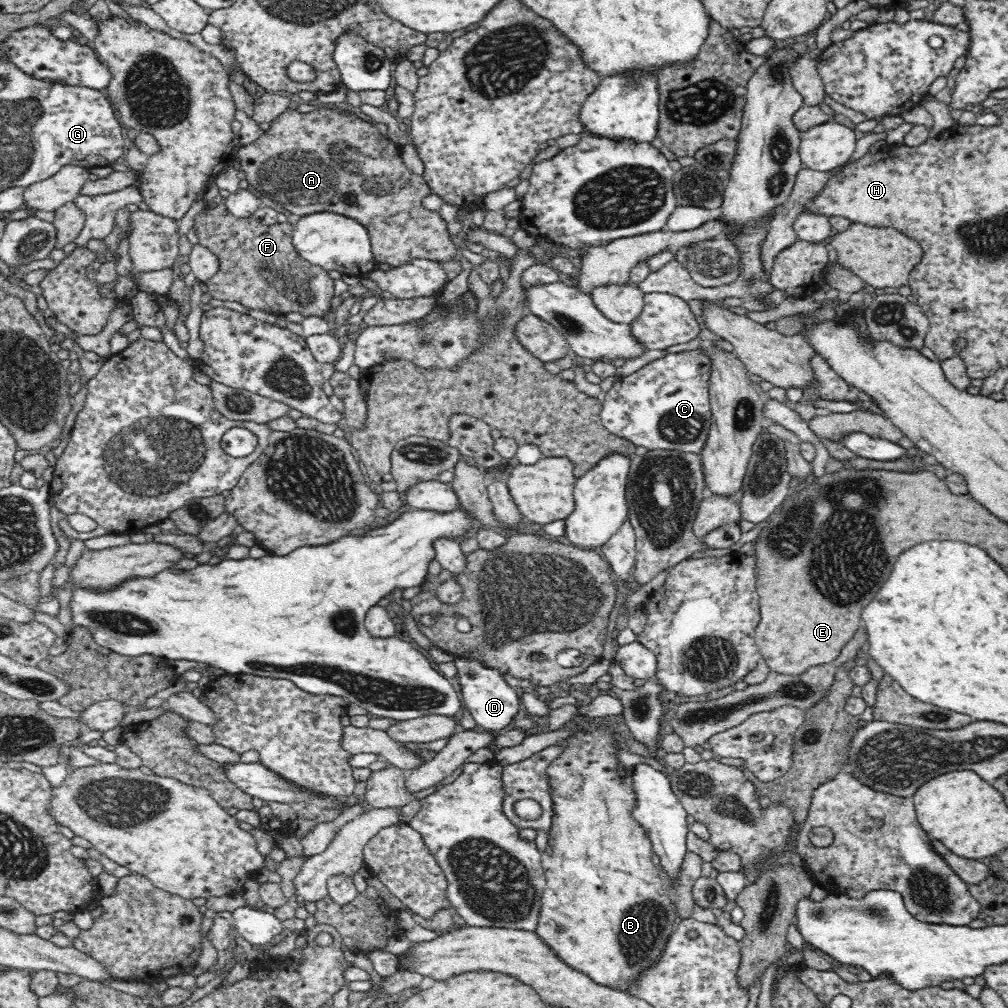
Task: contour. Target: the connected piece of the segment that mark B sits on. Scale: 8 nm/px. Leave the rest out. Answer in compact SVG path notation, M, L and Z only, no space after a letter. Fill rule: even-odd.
M572 718L560 730L567 730L570 734L568 734L568 738L562 738L560 743L553 745L562 748L562 753L546 768L550 797L552 797L553 816L550 831L546 834L550 849L541 853L541 865L545 872L546 887L542 892L540 918L535 931L553 952L558 954L564 963L568 964L568 967L587 974L598 984L625 990L625 987L630 984L630 980L634 980L644 968L661 958L666 940L676 930L676 920L678 920L679 915L676 914L676 909L668 898L665 882L658 875L659 869L652 863L652 855L655 852L648 831L634 819L637 800L635 800L636 795L631 779L631 766L622 765L618 759L618 750L621 747L619 745L622 745L619 742L620 735L604 726L604 720L590 720L589 718L578 720Z

